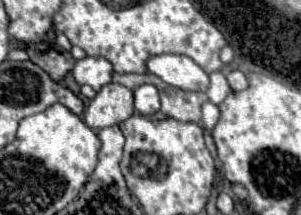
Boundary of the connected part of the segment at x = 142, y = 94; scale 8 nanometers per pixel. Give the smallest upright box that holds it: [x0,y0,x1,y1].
[135,84,159,114]

